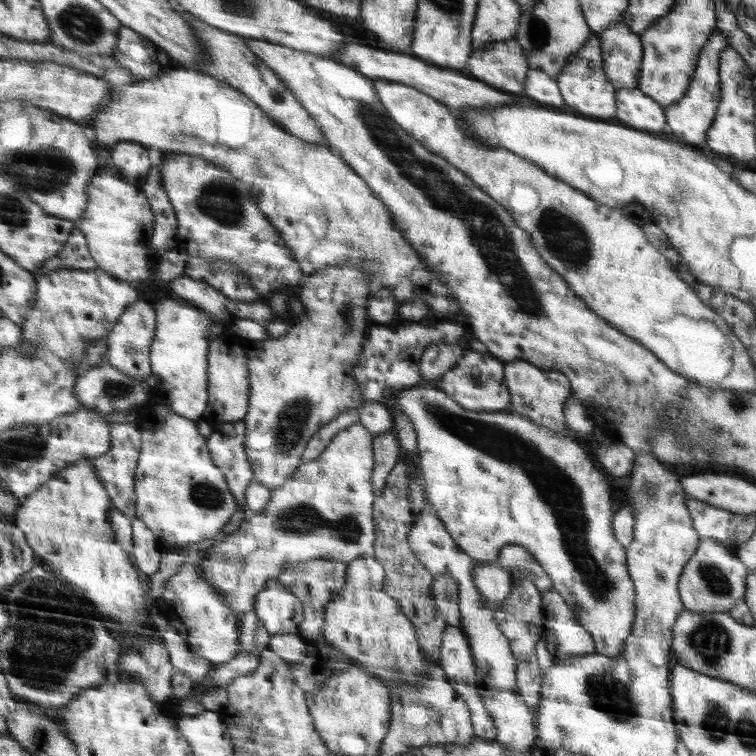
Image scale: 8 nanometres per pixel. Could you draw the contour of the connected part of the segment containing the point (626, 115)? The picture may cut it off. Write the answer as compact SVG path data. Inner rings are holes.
M618 89L618 120L626 126L658 132L668 120L664 120L664 110L653 97L643 93L641 89Z

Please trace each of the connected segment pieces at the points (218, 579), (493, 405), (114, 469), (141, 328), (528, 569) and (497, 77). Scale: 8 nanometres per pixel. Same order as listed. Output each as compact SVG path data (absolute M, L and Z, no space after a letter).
M361 422L340 431L317 459L301 463L288 482L271 491L265 510L253 515L249 520L244 520L239 529L226 538L222 537L209 548L206 558L196 562L202 579L212 583L212 587L218 591L218 595L230 609L234 609L239 615L250 611L257 602L257 595L290 564L326 558L349 563L351 560L360 559L368 550L376 548L376 523L372 522L372 502L376 502L373 488L373 468L376 466L373 440L369 430Z
M465 351L460 362L435 381L436 389L448 394L464 409L505 412L512 407L512 394L505 380L505 364L491 353Z
M136 421L131 423L114 422L112 424L113 448L104 456L94 458L98 475L102 477L110 495L113 496L115 508L126 514L132 521L137 519L137 473L143 450L143 435Z
M140 300L133 304L128 311L122 315L121 322L114 327L110 333L110 360L116 367L136 380L150 382L153 377L153 366L151 363L152 346L156 340L158 330L158 311L154 303L147 300Z
M517 544L502 547L497 562L512 574L512 579L528 579L540 593L553 588L553 579L542 568L536 557L526 548Z
M514 38L473 49L467 66L478 80L486 80L486 84L494 84L494 88L502 88L504 92L520 94L529 68L526 60L522 45Z

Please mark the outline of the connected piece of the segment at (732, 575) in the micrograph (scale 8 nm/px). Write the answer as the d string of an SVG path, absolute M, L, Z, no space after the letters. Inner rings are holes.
M701 539L696 554L686 563L681 575L680 593L685 610L694 612L726 612L732 611L740 603L745 602L746 578L748 568L735 552L712 539Z

